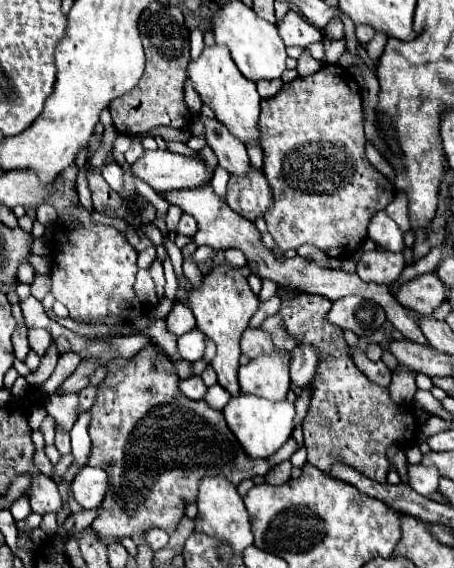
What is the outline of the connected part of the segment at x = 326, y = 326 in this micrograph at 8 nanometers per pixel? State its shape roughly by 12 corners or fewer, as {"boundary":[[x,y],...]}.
{"boundary":[[280,287],[278,315],[320,355],[302,423],[308,463],[378,483],[412,409],[358,371],[322,295]]}

